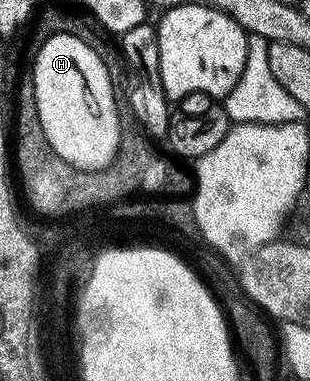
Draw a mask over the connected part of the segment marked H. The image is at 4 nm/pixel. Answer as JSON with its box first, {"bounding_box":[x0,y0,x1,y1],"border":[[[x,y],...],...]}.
{"bounding_box":[33,33,123,171],"border":[[[54,33],[42,46],[36,48],[37,56],[33,59],[33,100],[37,103],[39,121],[51,149],[63,161],[67,161],[80,171],[102,171],[117,158],[121,150],[123,122],[117,112],[117,99],[113,96],[113,79],[109,76],[106,60],[91,49],[79,37],[64,33]]]}

